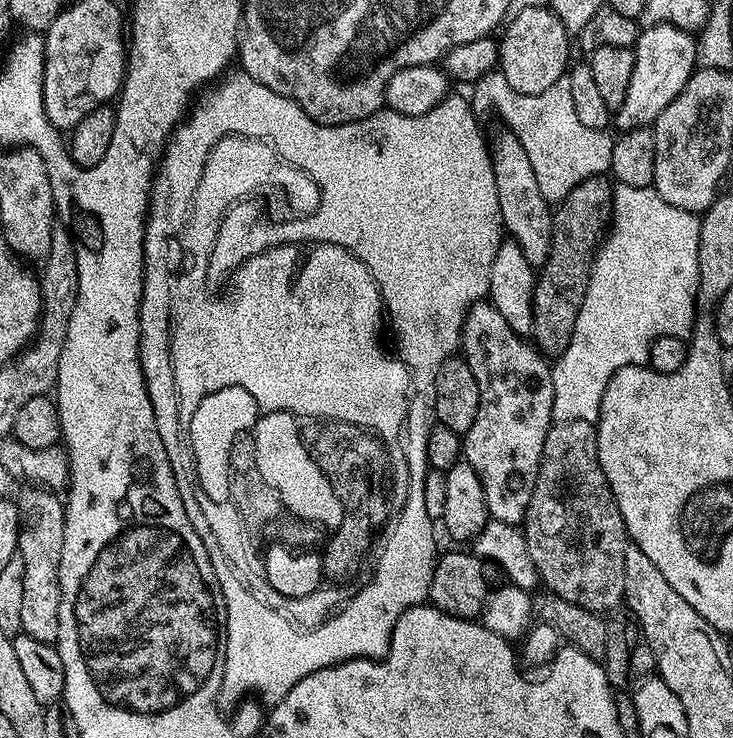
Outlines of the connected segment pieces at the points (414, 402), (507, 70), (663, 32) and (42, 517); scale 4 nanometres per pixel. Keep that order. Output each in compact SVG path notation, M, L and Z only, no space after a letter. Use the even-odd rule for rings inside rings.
M243 70L233 71L231 75L233 125L237 127L252 127L252 132L256 135L266 134L275 137L276 145L284 153L284 156L288 156L288 159L295 161L296 164L303 164L304 168L308 168L308 171L314 173L314 180L320 181L320 184L323 184L324 207L322 214L318 216L318 224L315 225L313 223L310 225L312 227L312 236L333 236L332 240L344 240L345 244L352 245L352 248L358 248L360 256L363 256L364 260L368 260L368 264L372 265L373 272L376 272L376 275L380 276L380 282L384 287L384 294L388 299L388 305L392 310L392 317L395 320L397 335L399 335L400 339L400 347L403 349L404 356L407 356L406 366L408 369L402 369L400 365L395 365L392 362L386 361L386 358L380 357L380 349L377 348L376 344L379 307L374 301L374 298L370 296L370 292L366 292L364 268L354 258L350 258L344 252L328 254L328 250L324 250L324 243L322 243L322 254L318 256L318 268L316 268L316 264L312 264L312 256L308 256L308 260L304 260L304 268L301 268L301 266L296 265L296 256L277 256L276 252L268 252L268 256L255 256L246 262L242 262L242 266L236 268L239 270L240 276L256 276L256 300L252 300L252 304L248 304L248 300L244 300L244 304L204 304L204 296L200 296L196 300L188 300L188 296L184 296L184 300L180 300L180 304L172 304L174 271L172 272L171 266L168 265L168 259L172 256L172 239L177 239L181 235L178 226L184 226L183 233L179 237L179 240L181 239L179 251L182 253L182 256L192 256L192 260L182 260L182 271L179 273L179 276L183 278L184 284L192 284L192 288L196 288L196 284L200 284L200 280L204 280L204 276L208 276L208 272L204 272L204 256L208 256L208 252L212 252L212 236L216 236L216 228L220 228L220 224L216 224L216 220L220 220L220 212L224 212L224 208L228 208L228 204L240 204L240 196L252 196L252 188L248 188L248 192L244 192L244 184L232 184L232 152L250 152L247 141L231 140L230 137L224 136L217 144L210 142L208 140L208 134L204 132L204 126L194 124L194 114L189 111L186 119L177 124L176 131L169 136L168 143L164 145L163 153L159 157L158 171L152 182L152 199L148 201L148 219L144 221L144 292L140 295L140 365L144 371L144 381L148 384L148 397L156 415L158 434L162 434L162 442L166 446L166 454L170 458L170 466L176 474L176 485L180 491L182 502L186 506L187 517L190 518L194 530L198 530L198 538L202 538L206 550L210 552L210 562L214 566L214 574L218 578L220 589L224 595L224 605L226 606L226 622L224 623L224 673L222 674L220 694L218 697L218 707L221 713L224 714L231 713L247 697L244 696L247 692L260 692L261 698L259 697L259 699L265 705L271 706L277 704L282 698L286 698L286 694L290 694L290 690L294 686L298 686L298 682L302 682L302 678L306 678L318 670L340 664L343 660L378 660L380 657L385 656L388 652L392 631L398 622L398 618L402 618L402 614L406 609L417 604L423 604L428 600L430 582L432 581L434 566L438 559L438 544L389 544L389 542L386 542L383 544L381 550L379 567L367 578L366 583L363 585L365 588L357 596L350 597L345 602L344 609L337 616L334 616L334 614L329 615L327 619L321 621L316 627L301 630L283 613L275 612L274 609L264 605L254 594L249 592L247 583L236 575L227 551L217 550L216 539L210 530L208 520L202 515L202 509L199 508L198 501L194 499L192 485L185 480L181 480L183 474L186 474L186 472L190 474L192 460L190 460L190 448L188 448L188 442L186 442L186 436L184 436L186 434L186 430L184 430L186 422L181 417L180 392L182 392L182 398L184 398L184 408L192 408L194 402L197 402L197 400L194 398L194 392L196 390L190 390L190 396L188 396L188 392L184 388L180 388L180 386L184 386L184 382L178 382L176 378L178 376L190 376L190 374L200 376L200 380L196 380L196 386L200 388L198 394L214 394L215 391L222 390L223 387L242 387L250 392L251 397L255 399L261 413L290 412L297 418L309 416L315 422L321 422L326 415L340 416L340 414L334 412L334 408L408 408L409 406L412 409L412 428L416 428L416 432L412 432L412 440L406 436L403 437L406 466L416 464L416 460L428 460L426 458L424 432L420 432L420 428L424 428L424 424L428 424L428 402L426 402L425 397L416 396L413 399L411 398L411 400L408 398L411 377L410 370L413 373L415 371L421 372L422 375L431 377L442 366L442 362L453 359L461 351L461 336L464 333L464 320L468 317L468 311L487 297L488 287L490 286L490 268L494 266L494 258L500 249L502 233L504 232L502 214L498 206L498 186L494 186L494 166L492 165L490 144L489 141L488 144L484 141L484 136L480 133L480 124L476 121L478 119L477 113L473 111L467 95L455 96L455 94L449 94L445 96L442 102L438 102L438 106L434 110L430 110L426 114L407 116L406 114L398 114L391 110L381 110L375 112L373 116L362 118L358 122L340 124L340 164L352 164L352 168L360 168L360 176L356 176L356 180L352 180L352 184L342 184L338 180L332 180L334 178L332 176L332 170L336 170L336 160L332 156L332 136L330 136L332 124L318 123L314 118L310 118L310 114L306 114L306 110L302 110L302 106L298 106L298 102L294 102L290 98L286 98L282 94L270 90L270 86L262 86L262 82L250 78L250 74L246 74ZM190 356L194 356L192 360L198 364L198 366L194 366L194 370L190 366L186 366L190 362Z
M551 7L530 8L520 13L511 13L510 19L503 25L503 32L504 37L499 37L498 40L500 45L498 71L505 76L509 86L518 93L540 95L569 71L570 33L552 13Z
M648 24L647 27L637 35L634 51L634 74L630 74L630 90L626 90L626 102L622 102L620 108L615 109L614 124L620 127L621 133L629 132L635 128L647 128L655 125L658 114L678 98L682 86L692 76L698 67L696 59L696 41L697 37L690 32L683 32L669 24Z
M24 486L19 489L19 492L15 497L16 508L20 512L16 551L24 563L20 632L30 638L38 638L38 642L55 644L58 638L58 606L60 605L58 566L62 562L64 500L57 493L39 486Z

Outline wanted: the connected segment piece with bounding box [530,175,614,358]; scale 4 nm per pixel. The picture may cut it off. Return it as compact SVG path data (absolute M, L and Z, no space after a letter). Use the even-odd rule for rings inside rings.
M607 175L588 177L574 186L553 211L552 249L547 263L539 269L532 299L530 340L545 358L560 356L570 346L570 334L574 334L574 322L586 294L595 250L599 249L612 223L613 187Z

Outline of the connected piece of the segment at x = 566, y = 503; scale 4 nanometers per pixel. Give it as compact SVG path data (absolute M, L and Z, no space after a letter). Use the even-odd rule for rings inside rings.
M590 422L553 423L548 436L544 439L540 473L536 479L534 498L528 507L522 531L526 546L529 547L530 558L533 559L539 579L547 591L566 598L566 602L574 602L576 609L583 610L585 613L608 611L611 613L616 610L611 610L611 608L621 607L624 604L626 550L630 541L624 519L618 510L618 502L598 462L596 424Z

